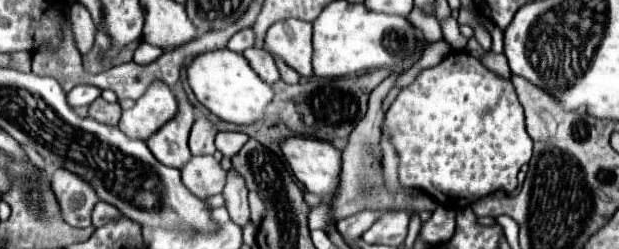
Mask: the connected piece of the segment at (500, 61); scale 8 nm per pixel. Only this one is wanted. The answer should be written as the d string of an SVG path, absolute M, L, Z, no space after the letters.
M492 50L490 52L486 52L482 58L480 58L480 62L484 64L484 66L488 66L492 72L496 72L498 76L504 76L504 78L510 78L510 68L508 68L508 64L506 64L506 56L504 54L494 54Z

